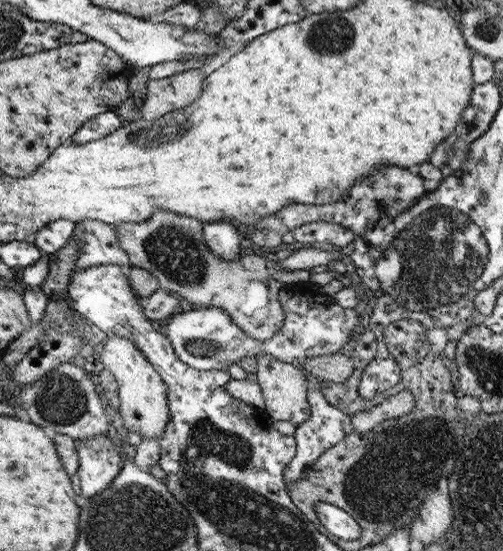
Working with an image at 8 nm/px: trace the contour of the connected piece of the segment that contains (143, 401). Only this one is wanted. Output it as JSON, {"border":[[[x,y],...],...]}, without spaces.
{"border":[[[116,334],[114,337],[108,336],[100,347],[98,360],[104,363],[117,382],[119,399],[116,407],[127,430],[138,432],[143,438],[162,438],[162,432],[170,420],[169,389],[148,358],[142,354],[142,350],[136,346],[136,342],[132,338],[118,337]]]}

